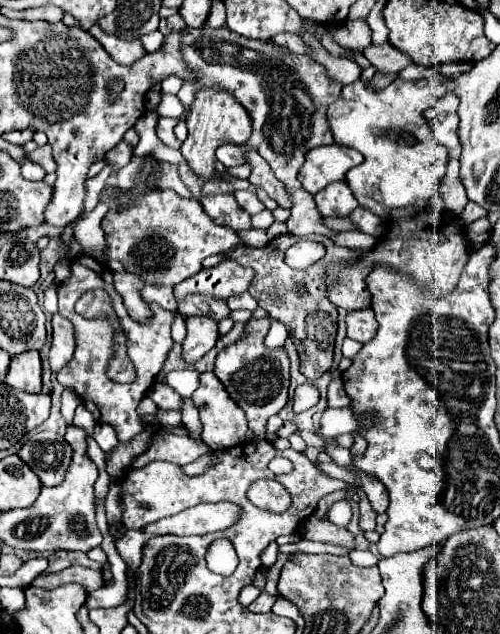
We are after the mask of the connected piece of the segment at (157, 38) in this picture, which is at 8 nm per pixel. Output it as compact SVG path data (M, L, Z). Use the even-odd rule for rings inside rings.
M159 30L144 35L140 40L147 52L157 51L163 42L164 36Z

